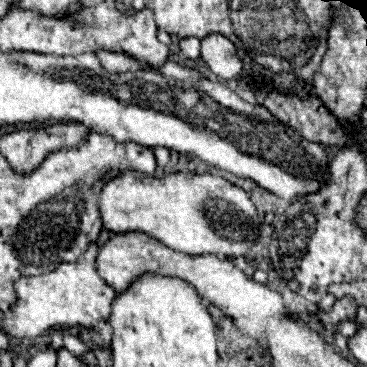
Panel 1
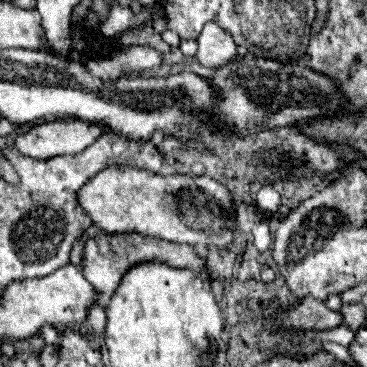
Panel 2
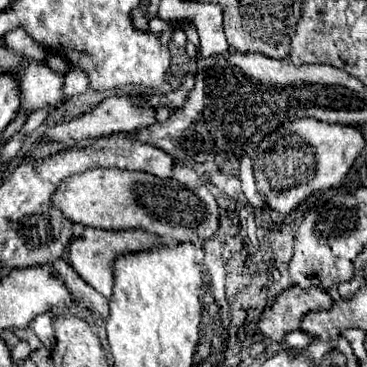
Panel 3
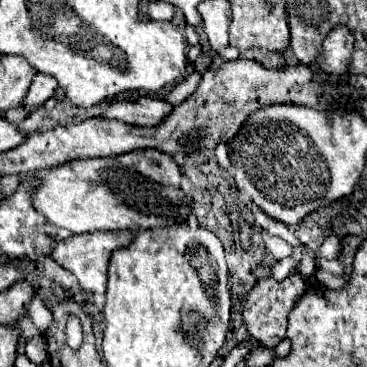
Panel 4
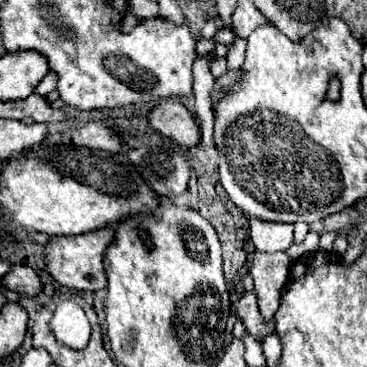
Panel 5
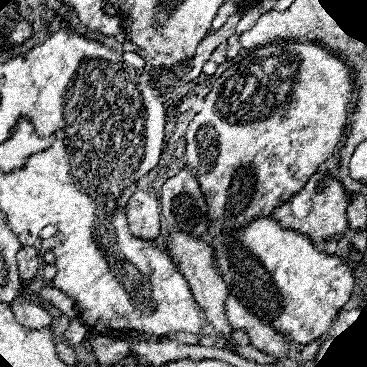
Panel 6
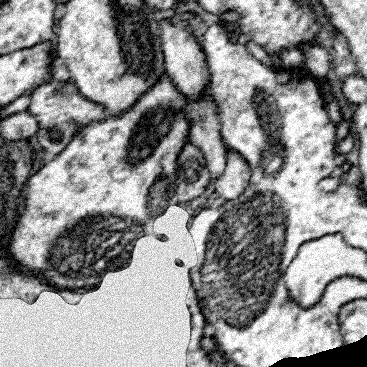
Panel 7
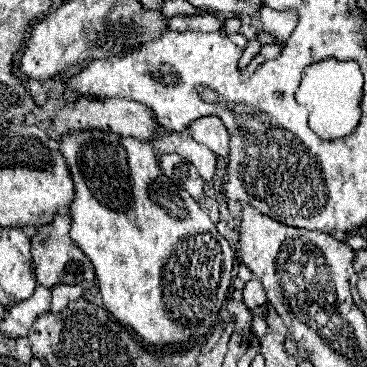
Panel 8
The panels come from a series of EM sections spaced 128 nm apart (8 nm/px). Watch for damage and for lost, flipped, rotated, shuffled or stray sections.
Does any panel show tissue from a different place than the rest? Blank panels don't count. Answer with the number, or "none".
none

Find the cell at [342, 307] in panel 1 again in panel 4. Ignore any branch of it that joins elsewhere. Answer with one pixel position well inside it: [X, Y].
[267, 307]

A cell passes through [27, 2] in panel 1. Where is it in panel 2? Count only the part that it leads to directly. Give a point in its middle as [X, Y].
[56, 11]

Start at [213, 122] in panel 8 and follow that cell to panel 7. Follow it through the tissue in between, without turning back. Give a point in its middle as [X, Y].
[231, 184]

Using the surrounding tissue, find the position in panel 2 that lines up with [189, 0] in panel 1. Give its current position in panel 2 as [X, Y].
[190, 2]

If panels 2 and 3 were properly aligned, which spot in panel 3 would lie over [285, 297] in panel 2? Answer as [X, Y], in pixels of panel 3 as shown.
[287, 297]

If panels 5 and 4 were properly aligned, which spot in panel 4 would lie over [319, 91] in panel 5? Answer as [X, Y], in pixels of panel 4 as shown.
[322, 93]

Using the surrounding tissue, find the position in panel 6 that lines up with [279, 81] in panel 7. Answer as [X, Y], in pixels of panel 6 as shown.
[121, 309]

